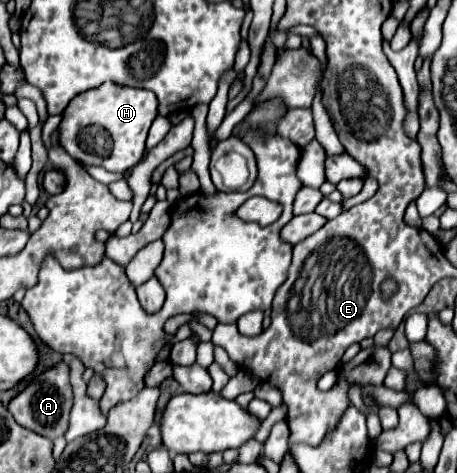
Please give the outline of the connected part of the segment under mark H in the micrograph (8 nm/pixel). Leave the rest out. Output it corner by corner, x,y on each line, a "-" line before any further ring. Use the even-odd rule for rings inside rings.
114,81
80,93
64,109
62,123
58,127
58,145
74,157
82,167
96,165
112,173
126,173
146,153
146,135
152,121
158,117
158,99
152,91
118,85
-
104,135
112,139
110,155
102,155

